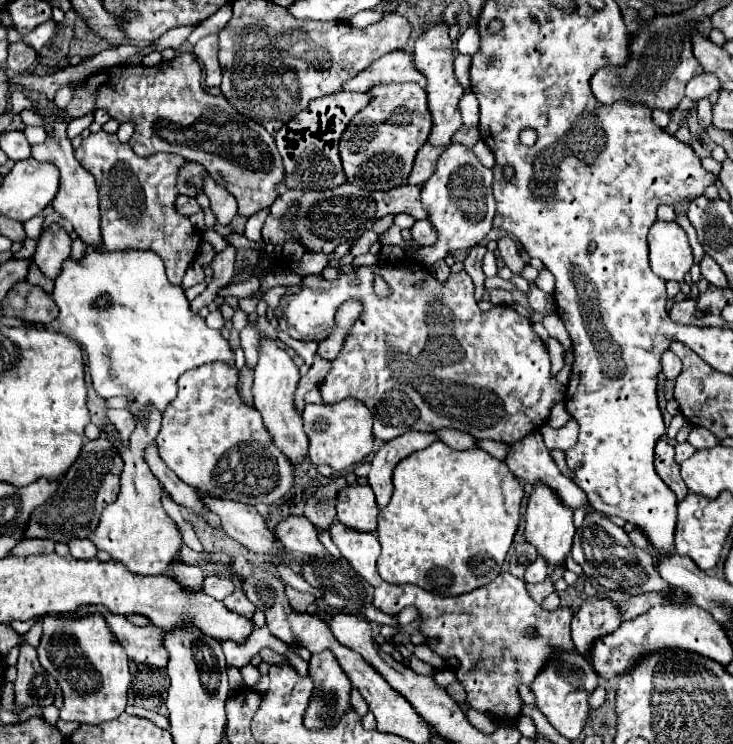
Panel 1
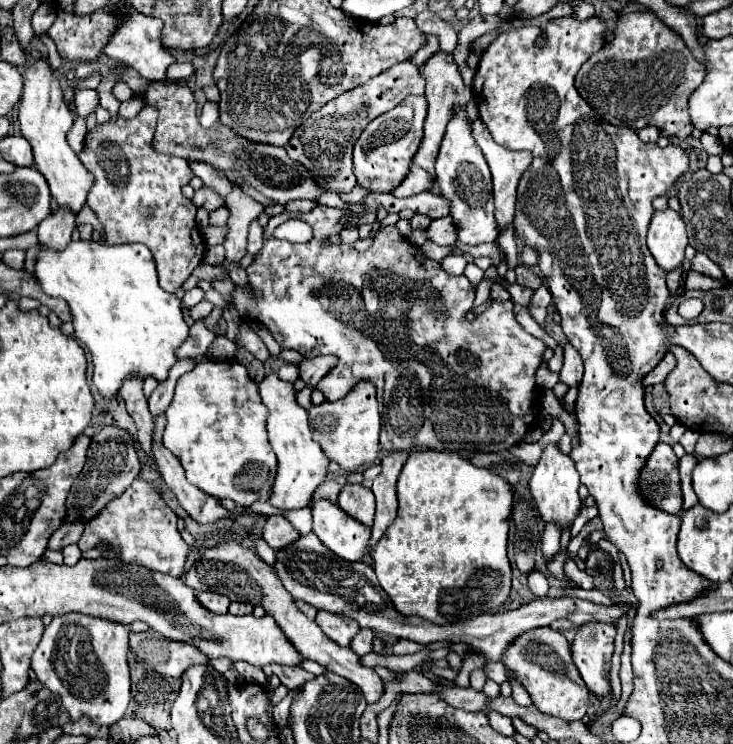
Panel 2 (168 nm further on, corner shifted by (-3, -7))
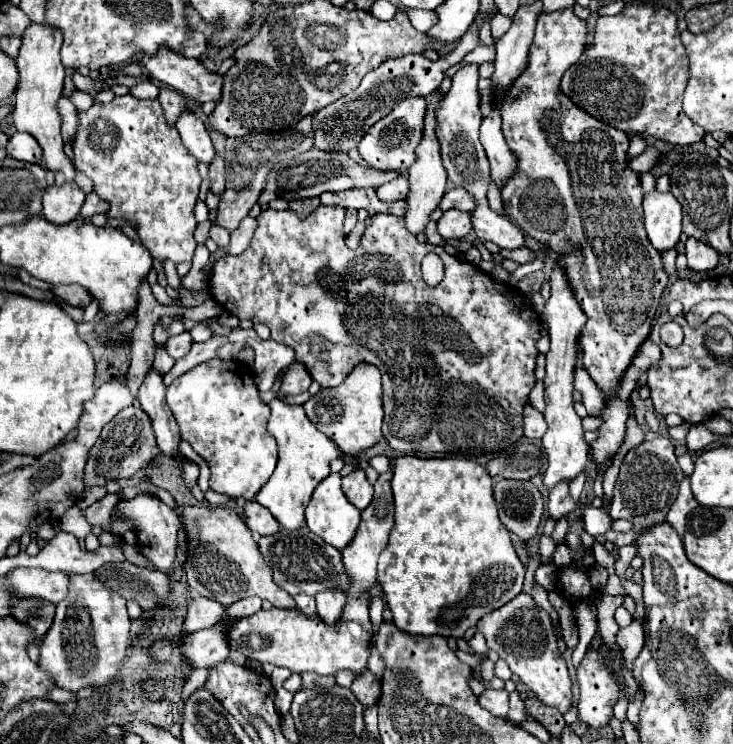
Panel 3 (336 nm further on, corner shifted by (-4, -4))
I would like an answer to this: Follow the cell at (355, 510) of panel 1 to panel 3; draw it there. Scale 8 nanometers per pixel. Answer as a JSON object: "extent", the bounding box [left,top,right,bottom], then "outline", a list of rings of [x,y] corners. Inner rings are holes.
{"extent":[343,468,373,510],"outline":[[[357,468],[355,472],[351,472],[349,476],[343,476],[343,492],[347,496],[347,500],[357,506],[359,510],[367,508],[367,504],[373,498],[373,486],[367,482],[365,470]]]}

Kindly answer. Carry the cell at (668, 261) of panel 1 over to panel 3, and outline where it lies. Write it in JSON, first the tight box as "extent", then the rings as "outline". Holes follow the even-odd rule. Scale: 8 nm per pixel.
{"extent":[643,190,681,252],"outline":[[[651,190],[643,196],[643,218],[645,218],[645,230],[649,234],[651,244],[663,252],[667,248],[673,248],[679,242],[681,236],[681,204],[671,192],[659,192]]]}

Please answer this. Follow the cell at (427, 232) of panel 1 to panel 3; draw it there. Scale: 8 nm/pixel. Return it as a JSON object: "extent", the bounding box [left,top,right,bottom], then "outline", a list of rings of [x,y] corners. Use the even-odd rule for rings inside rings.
{"extent":[437,208,473,240],"outline":[[[457,208],[447,210],[437,224],[439,224],[439,234],[441,234],[445,240],[451,240],[451,238],[461,240],[461,238],[465,238],[465,236],[471,232],[471,228],[473,228],[473,224],[471,224],[471,214],[461,212],[461,210],[457,210]]]}

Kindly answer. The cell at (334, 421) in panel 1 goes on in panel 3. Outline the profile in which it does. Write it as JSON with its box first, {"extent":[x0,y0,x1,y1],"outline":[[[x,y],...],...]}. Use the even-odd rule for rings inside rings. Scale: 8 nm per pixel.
{"extent":[305,362,383,456],"outline":[[[361,362],[357,364],[343,384],[335,388],[321,388],[305,404],[307,418],[319,428],[327,438],[331,438],[337,448],[355,456],[381,440],[381,422],[383,422],[383,392],[381,392],[381,372],[377,366]]]}

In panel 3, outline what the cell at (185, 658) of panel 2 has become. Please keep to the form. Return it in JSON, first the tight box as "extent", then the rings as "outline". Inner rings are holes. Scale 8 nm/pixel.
{"extent":[181,616,235,668],"outline":[[[223,616],[215,626],[195,632],[193,636],[187,636],[187,640],[181,640],[181,652],[195,664],[195,668],[211,668],[211,664],[217,664],[221,660],[229,658],[229,632],[235,624],[233,616]]]}

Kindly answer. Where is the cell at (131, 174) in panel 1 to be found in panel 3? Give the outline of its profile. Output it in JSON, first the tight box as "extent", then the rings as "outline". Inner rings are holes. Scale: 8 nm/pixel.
{"extent":[73,94,201,264],"outline":[[[127,94],[113,98],[109,104],[93,102],[87,112],[77,110],[77,116],[79,126],[73,140],[75,168],[87,174],[93,180],[93,192],[111,204],[111,210],[107,212],[109,218],[125,218],[137,222],[137,232],[153,258],[159,258],[161,262],[169,258],[175,264],[191,262],[197,246],[193,238],[197,226],[193,208],[199,198],[201,184],[201,176],[197,172],[199,162],[183,146],[177,128],[167,124],[159,100],[137,100]]]}

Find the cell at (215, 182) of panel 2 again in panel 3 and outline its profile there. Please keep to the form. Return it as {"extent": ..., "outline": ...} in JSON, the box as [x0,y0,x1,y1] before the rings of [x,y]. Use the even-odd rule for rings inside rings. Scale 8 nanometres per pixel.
{"extent":[175,112,215,162],"outline":[[[181,112],[175,128],[181,134],[181,140],[185,148],[199,160],[199,162],[211,162],[215,158],[215,148],[211,144],[209,132],[205,124],[193,114],[193,112]]]}

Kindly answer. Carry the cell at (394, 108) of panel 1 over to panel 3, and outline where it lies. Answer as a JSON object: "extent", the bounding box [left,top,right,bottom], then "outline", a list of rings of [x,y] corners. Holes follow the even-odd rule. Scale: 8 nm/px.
{"extent":[359,98,427,170],"outline":[[[405,98],[399,106],[393,108],[385,118],[381,118],[377,124],[373,124],[367,134],[359,142],[359,154],[361,158],[379,170],[391,170],[391,168],[403,168],[407,170],[415,162],[415,148],[421,142],[423,136],[423,118],[427,112],[425,98]]]}

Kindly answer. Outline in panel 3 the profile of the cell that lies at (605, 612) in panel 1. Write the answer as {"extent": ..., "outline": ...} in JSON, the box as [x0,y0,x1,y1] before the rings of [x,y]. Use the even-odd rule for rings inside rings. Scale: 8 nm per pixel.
{"extent":[577,650,619,728],"outline":[[[595,650],[587,652],[583,664],[577,670],[579,682],[579,702],[577,718],[591,728],[603,728],[613,718],[613,706],[619,700],[619,688],[611,680],[611,672],[603,672],[599,656]]]}

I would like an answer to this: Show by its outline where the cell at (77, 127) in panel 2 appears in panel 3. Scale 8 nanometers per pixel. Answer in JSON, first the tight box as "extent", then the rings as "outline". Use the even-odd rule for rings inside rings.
{"extent":[57,96,77,144],"outline":[[[65,96],[57,100],[57,112],[61,114],[61,138],[65,144],[73,144],[75,128],[77,128],[77,110],[73,102]]]}

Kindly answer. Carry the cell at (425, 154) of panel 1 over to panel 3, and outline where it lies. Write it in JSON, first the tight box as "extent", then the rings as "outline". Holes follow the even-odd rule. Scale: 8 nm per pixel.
{"extent":[377,176,407,202],"outline":[[[399,176],[399,180],[391,180],[389,184],[377,188],[377,198],[383,202],[405,200],[405,196],[407,196],[407,176]]]}

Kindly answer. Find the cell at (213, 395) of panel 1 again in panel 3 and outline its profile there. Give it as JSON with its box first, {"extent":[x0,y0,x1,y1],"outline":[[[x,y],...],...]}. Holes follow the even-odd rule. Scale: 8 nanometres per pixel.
{"extent":[167,360,277,500],"outline":[[[207,360],[167,388],[167,404],[179,424],[181,438],[209,462],[211,488],[235,500],[253,500],[277,464],[277,444],[267,432],[269,406],[261,402],[249,368],[235,360]]]}

